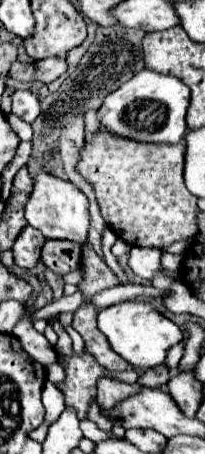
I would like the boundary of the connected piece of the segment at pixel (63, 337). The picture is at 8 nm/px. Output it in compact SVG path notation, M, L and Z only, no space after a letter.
M59 321L53 323L53 329L55 333L59 335L59 341L55 345L55 351L59 355L59 365L65 369L65 379L61 383L57 383L55 387L65 395L65 407L73 407L77 411L77 417L79 419L87 419L87 411L89 411L89 405L93 403L95 395L97 395L97 381L101 377L113 377L117 381L125 381L125 383L135 383L139 373L137 371L107 371L105 367L101 367L95 357L91 353L83 353L83 355L75 355L73 353L73 345L71 345L71 337L67 335L67 331L63 329L63 325Z

